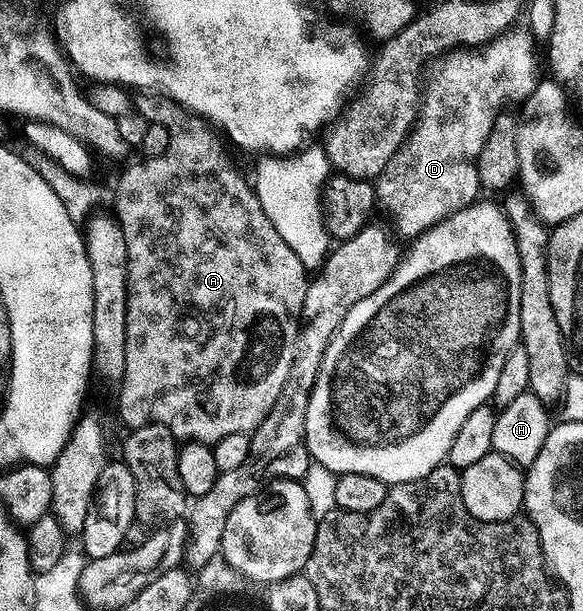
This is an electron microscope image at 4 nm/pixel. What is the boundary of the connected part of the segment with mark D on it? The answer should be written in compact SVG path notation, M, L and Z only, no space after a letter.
M505 32L498 38L493 38L491 42L487 43L478 54L472 54L470 52L464 52L461 58L456 58L440 75L436 78L436 83L432 86L432 91L427 91L426 101L421 105L420 112L416 120L415 126L412 127L410 133L408 133L408 139L401 144L398 148L398 152L394 152L394 156L390 160L390 164L386 164L382 177L375 183L376 197L381 207L385 206L386 209L392 213L393 218L396 220L395 229L401 230L404 234L412 234L411 236L419 236L424 231L429 230L432 226L438 225L444 218L448 218L454 212L458 212L463 206L470 206L473 202L477 201L478 195L481 193L482 187L478 180L478 168L476 167L476 161L478 160L478 152L482 152L482 144L494 121L494 112L501 109L500 106L504 101L509 98L510 101L516 102L516 104L523 103L524 99L530 96L530 92L536 87L538 81L538 75L536 75L536 54L532 51L530 42L528 40L529 35L524 34L512 34L513 32Z

